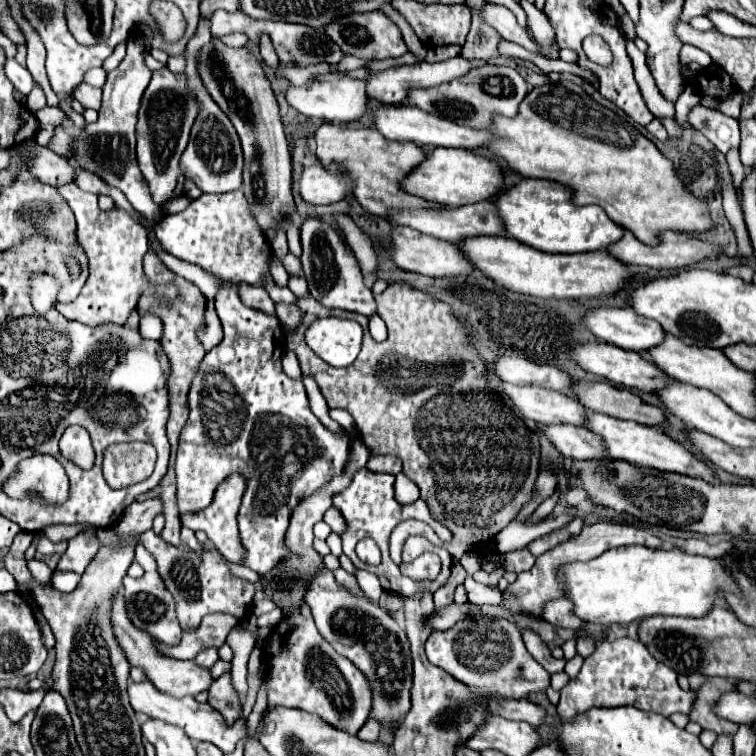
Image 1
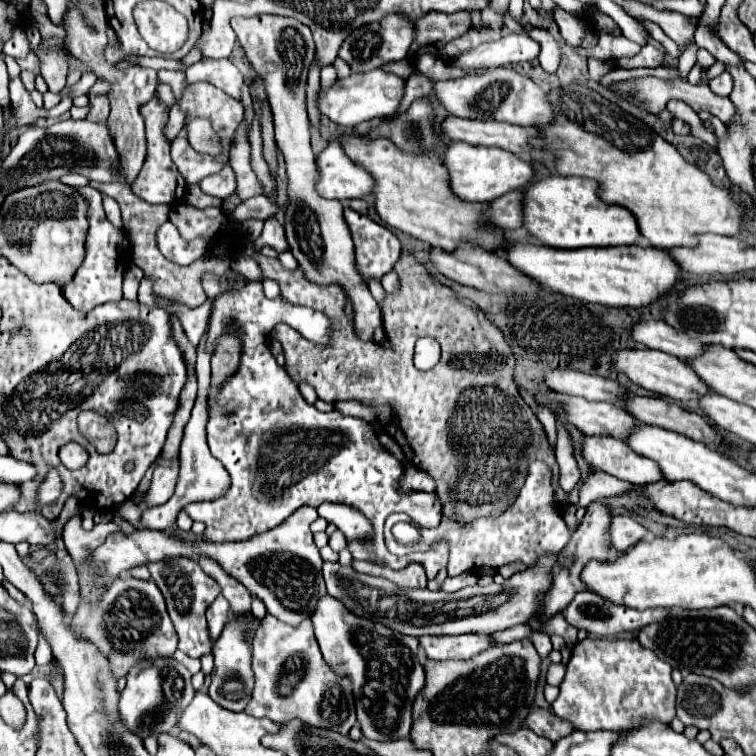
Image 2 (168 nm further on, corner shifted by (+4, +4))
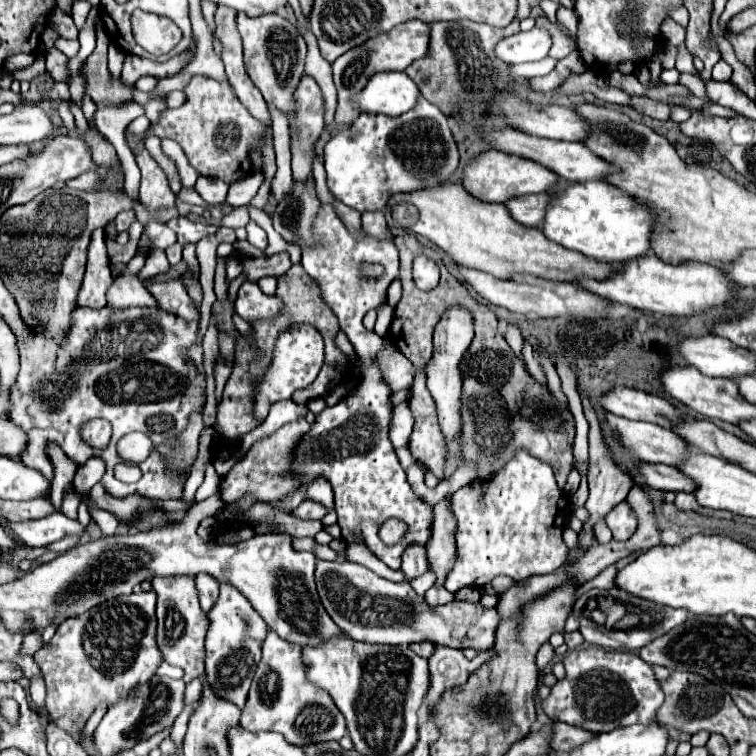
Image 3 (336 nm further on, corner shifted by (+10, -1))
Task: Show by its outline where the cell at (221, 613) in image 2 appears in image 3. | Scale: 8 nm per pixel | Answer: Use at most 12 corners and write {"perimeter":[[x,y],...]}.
{"perimeter":[[196,577],[200,605],[208,613],[218,599],[218,581]]}

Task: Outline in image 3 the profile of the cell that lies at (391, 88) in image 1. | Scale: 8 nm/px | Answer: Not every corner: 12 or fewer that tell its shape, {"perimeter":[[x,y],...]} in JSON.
{"perimeter":[[534,27],[502,39],[498,59],[540,61],[552,47],[546,29]]}

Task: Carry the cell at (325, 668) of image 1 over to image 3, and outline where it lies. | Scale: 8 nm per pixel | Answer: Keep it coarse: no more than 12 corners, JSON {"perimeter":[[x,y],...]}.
{"perimeter":[[262,645],[240,725],[306,747],[346,721],[306,679],[302,647]]}

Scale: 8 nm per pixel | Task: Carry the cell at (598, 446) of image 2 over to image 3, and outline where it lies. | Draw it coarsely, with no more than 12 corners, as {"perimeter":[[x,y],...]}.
{"perimeter":[[644,463],[646,487],[694,493],[694,483],[676,467]]}

